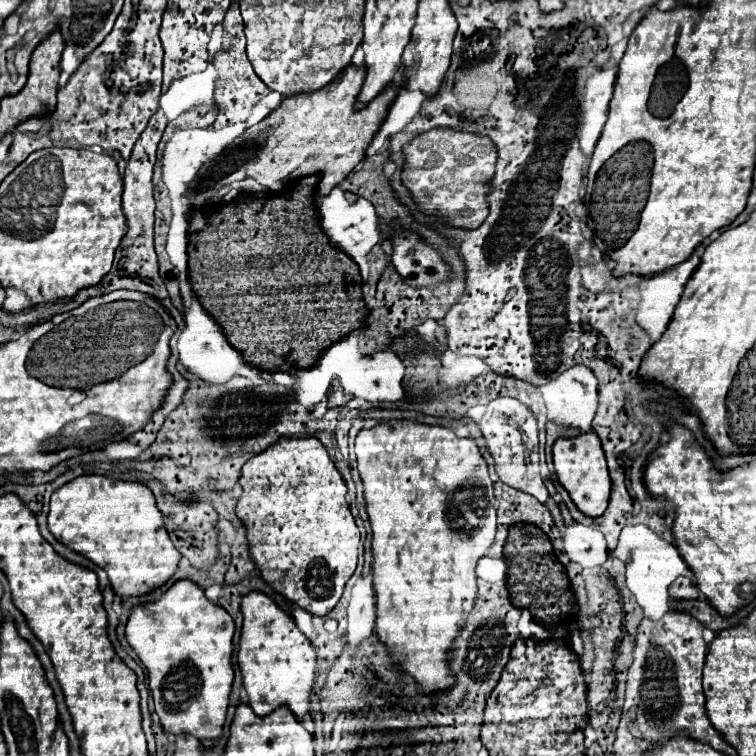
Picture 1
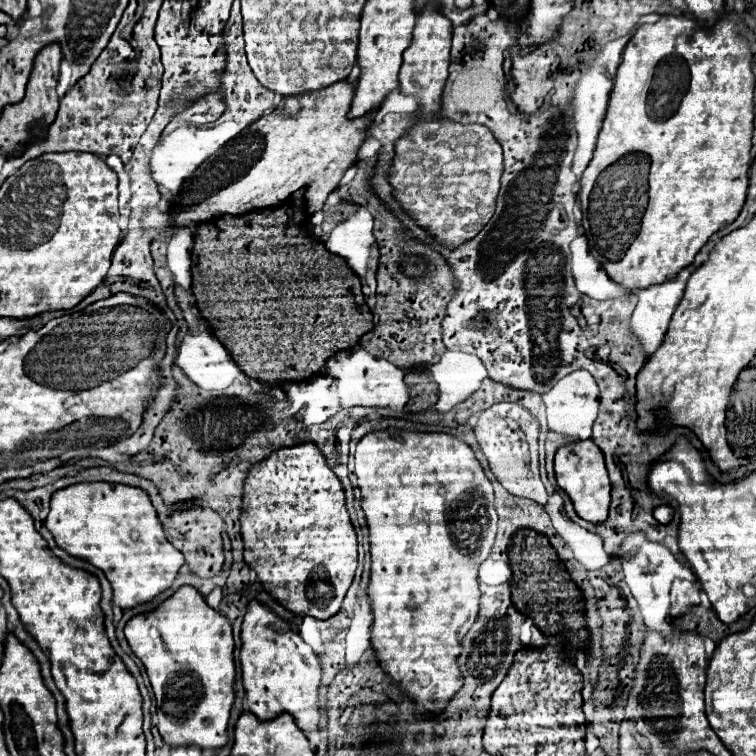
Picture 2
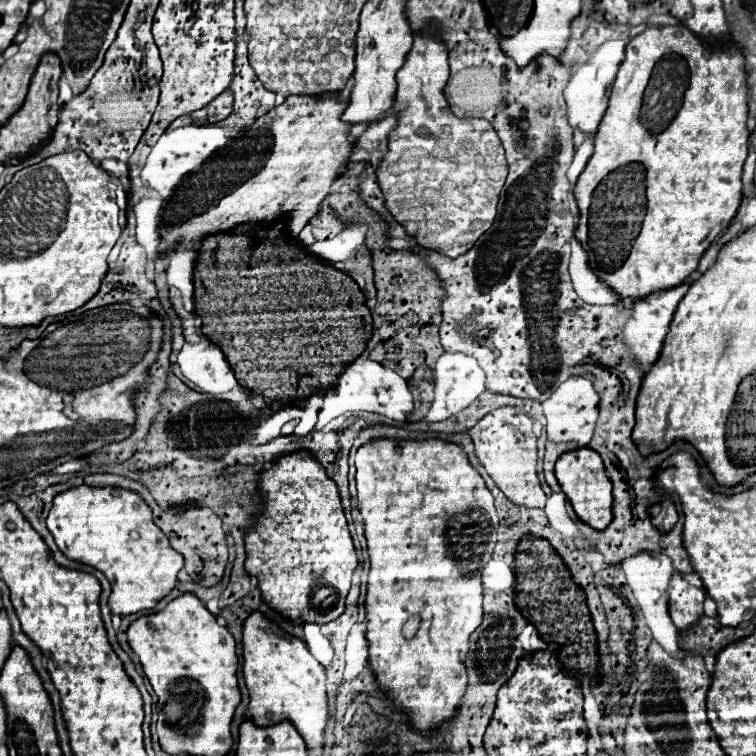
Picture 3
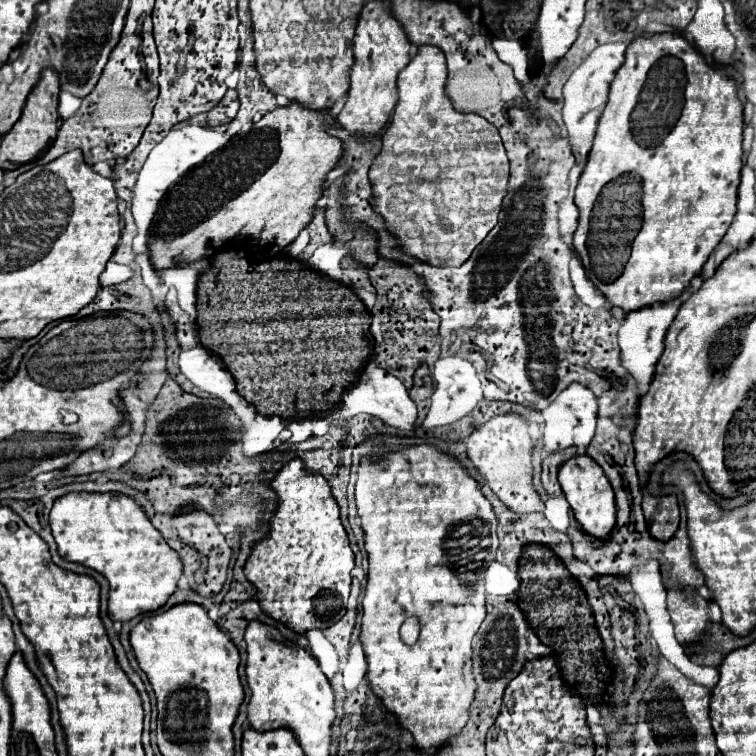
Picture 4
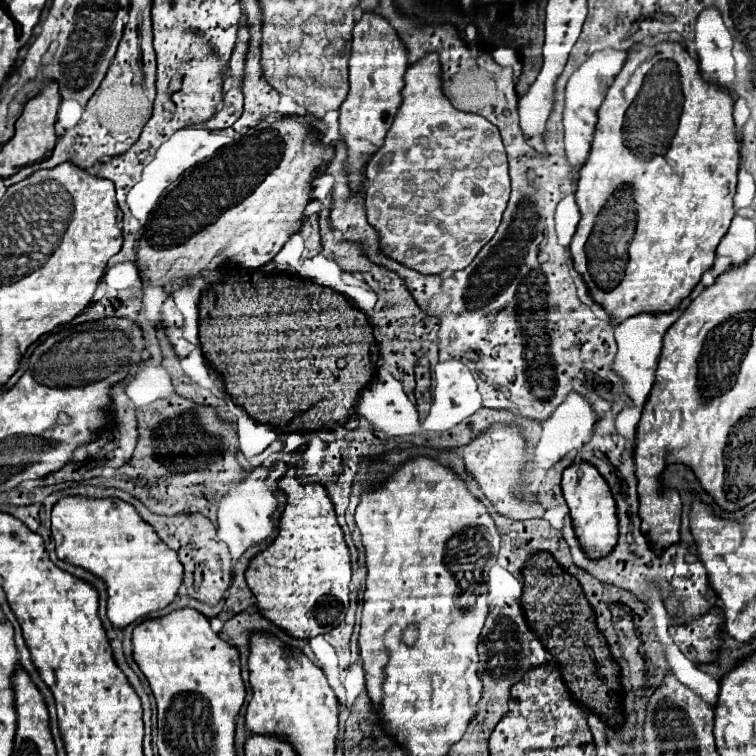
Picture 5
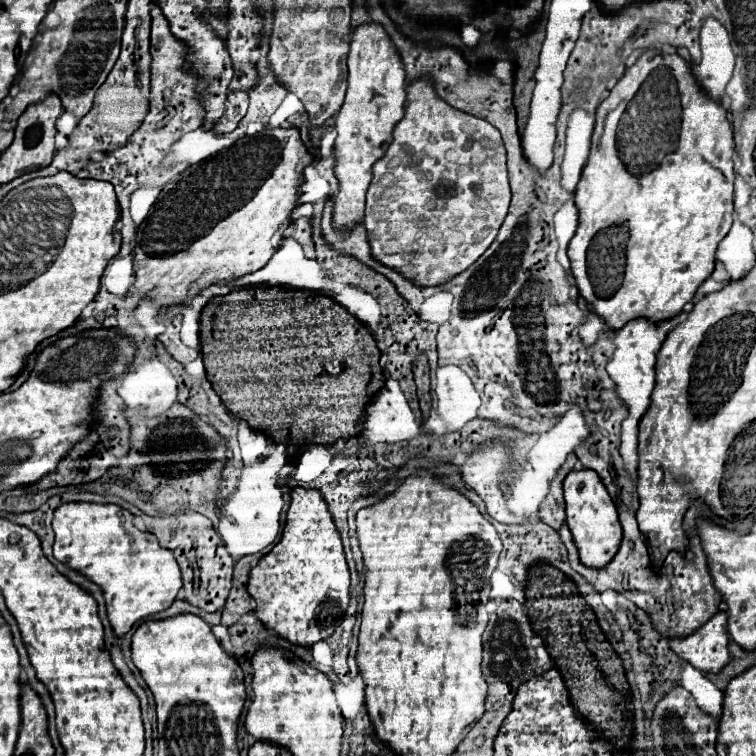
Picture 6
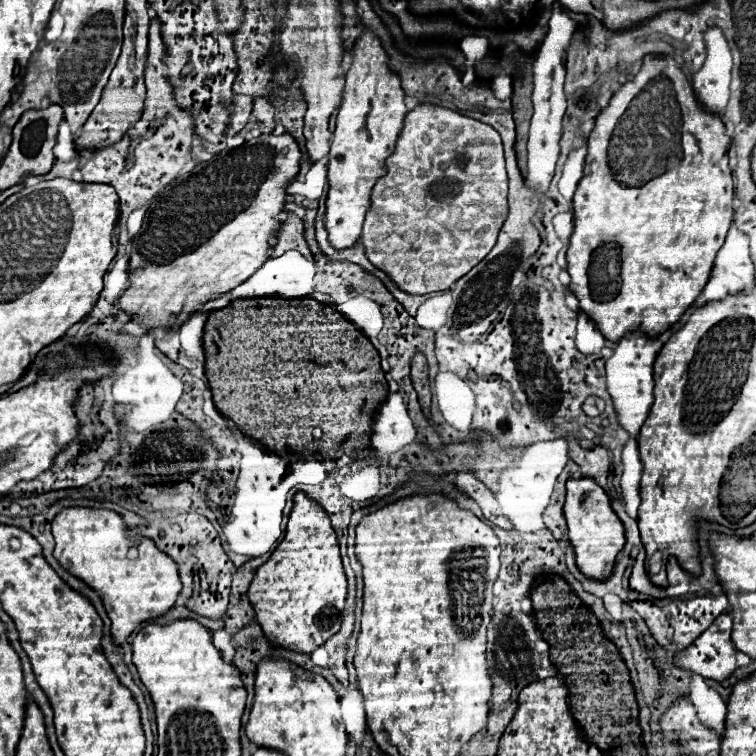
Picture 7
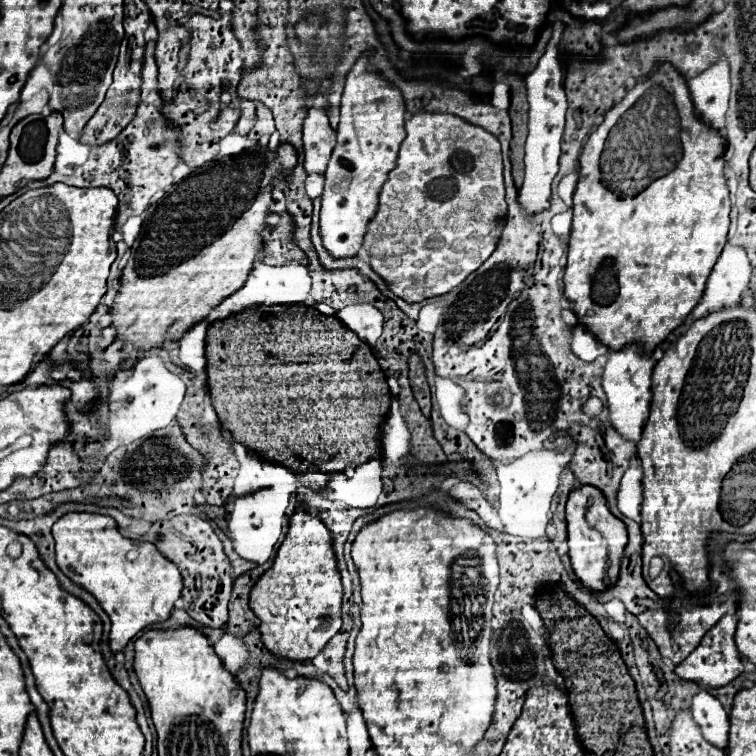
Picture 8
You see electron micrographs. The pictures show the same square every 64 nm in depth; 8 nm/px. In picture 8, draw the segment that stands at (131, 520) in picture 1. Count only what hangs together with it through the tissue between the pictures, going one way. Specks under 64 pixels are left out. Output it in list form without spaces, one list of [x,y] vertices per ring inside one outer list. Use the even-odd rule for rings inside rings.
[[[66,514],[62,516],[54,528],[52,528],[54,540],[56,540],[56,564],[58,568],[78,586],[88,590],[104,608],[104,612],[110,616],[112,630],[110,630],[110,650],[114,654],[122,652],[126,644],[144,628],[150,624],[158,624],[170,618],[170,612],[174,608],[174,602],[180,598],[182,592],[182,576],[176,564],[172,564],[166,556],[154,548],[150,542],[136,542],[128,540],[120,534],[116,528],[116,522],[110,516],[100,514]]]

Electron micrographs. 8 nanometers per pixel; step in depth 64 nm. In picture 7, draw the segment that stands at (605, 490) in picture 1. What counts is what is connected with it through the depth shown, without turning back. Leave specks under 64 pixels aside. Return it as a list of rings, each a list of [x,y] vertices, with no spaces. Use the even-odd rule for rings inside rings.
[[[578,478],[566,482],[568,494],[564,504],[564,516],[568,522],[568,540],[574,548],[578,570],[592,580],[606,580],[616,564],[616,554],[624,548],[626,536],[620,518],[612,512],[606,492],[594,484],[594,480]]]

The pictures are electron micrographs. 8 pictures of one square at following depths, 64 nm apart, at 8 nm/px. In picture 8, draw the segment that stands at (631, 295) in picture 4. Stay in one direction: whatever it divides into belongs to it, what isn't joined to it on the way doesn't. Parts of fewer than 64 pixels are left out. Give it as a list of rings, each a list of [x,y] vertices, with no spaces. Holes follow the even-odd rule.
[[[664,64],[664,68],[660,68],[656,74],[652,74],[650,78],[646,78],[644,82],[640,82],[632,90],[628,90],[628,94],[624,96],[624,100],[620,104],[616,104],[612,110],[608,110],[604,122],[588,136],[588,140],[586,140],[586,144],[582,148],[582,154],[578,158],[578,166],[580,168],[578,168],[578,184],[576,184],[576,192],[574,192],[574,208],[572,208],[574,210],[574,218],[572,218],[572,234],[570,234],[570,242],[568,242],[568,264],[566,264],[566,270],[564,270],[564,296],[572,302],[572,312],[578,316],[578,324],[582,324],[588,332],[592,332],[598,338],[598,342],[602,342],[606,348],[610,348],[610,350],[622,350],[628,344],[640,344],[642,346],[642,352],[648,354],[658,344],[662,344],[670,336],[670,332],[674,332],[680,324],[684,324],[686,316],[700,302],[700,298],[704,294],[704,288],[706,288],[706,280],[708,280],[708,276],[710,276],[710,272],[712,272],[712,268],[714,268],[714,264],[716,264],[716,260],[718,260],[718,256],[720,256],[720,252],[722,252],[722,248],[726,244],[726,234],[728,234],[728,226],[730,226],[730,198],[728,198],[726,178],[722,174],[722,170],[726,166],[726,162],[722,160],[722,154],[724,154],[724,138],[718,132],[714,132],[708,124],[704,124],[702,120],[698,120],[694,116],[694,106],[692,106],[692,100],[690,100],[690,92],[688,92],[686,80],[670,64]]]

